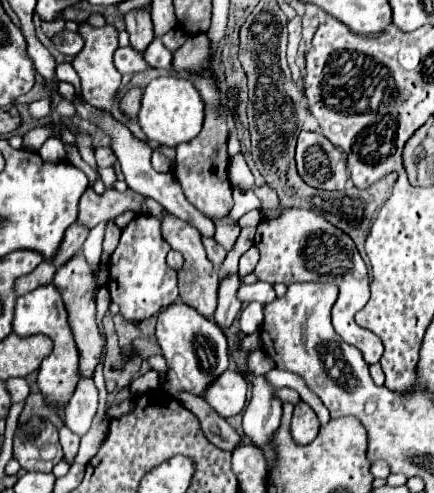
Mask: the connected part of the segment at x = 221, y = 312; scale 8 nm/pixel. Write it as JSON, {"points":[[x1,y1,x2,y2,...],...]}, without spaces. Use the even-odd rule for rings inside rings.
{"points":[[229,274,225,278,221,278,219,284,219,306,215,310,215,324,227,332,229,326,233,324,233,320,237,318,239,310,241,310,241,300,237,298,237,290,241,286,241,276,239,274]]}

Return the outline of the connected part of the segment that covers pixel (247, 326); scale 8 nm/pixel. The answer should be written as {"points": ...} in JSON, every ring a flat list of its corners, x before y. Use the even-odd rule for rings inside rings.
{"points":[[251,302,251,304,241,312,241,318,239,318,241,330,243,330,245,334,259,332,261,322,263,322,263,306,261,306,259,302]]}

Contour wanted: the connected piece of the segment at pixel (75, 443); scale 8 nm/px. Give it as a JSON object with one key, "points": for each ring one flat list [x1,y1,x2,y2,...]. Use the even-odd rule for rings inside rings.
{"points":[[63,426,59,430,59,436,61,436,61,446,63,446,63,458,67,460,73,460,77,456,77,450,79,450,79,436,73,434,67,426]]}

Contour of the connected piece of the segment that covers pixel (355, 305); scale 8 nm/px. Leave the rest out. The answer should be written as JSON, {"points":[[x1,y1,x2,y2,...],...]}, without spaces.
{"points":[[283,210,281,218,277,220,263,220,257,228,255,236,255,246,259,248,259,262,255,266,255,276,261,282,269,284,293,284,293,282,333,282,339,286,339,298,331,310,333,318,333,328,335,332,343,338,343,342,355,346,361,350,363,358,367,364,379,362,383,354,383,344,381,338,375,336,373,332,359,328,353,320,357,310,361,310,367,300,369,300,369,278,367,278,367,268,365,262,355,248,355,242,317,216,311,210]]}

